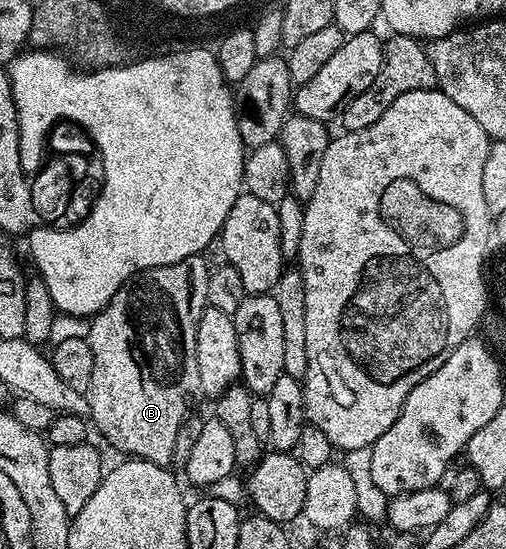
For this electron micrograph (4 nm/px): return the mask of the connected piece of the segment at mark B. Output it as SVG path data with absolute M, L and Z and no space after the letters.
M201 254L188 256L174 264L155 266L154 268L138 272L136 276L131 277L126 284L121 286L120 290L111 298L111 302L107 302L107 306L102 312L98 312L96 316L92 317L87 337L91 346L91 354L95 354L95 370L91 373L91 386L87 393L90 402L91 424L93 422L94 426L101 431L102 438L111 447L125 452L121 454L124 454L126 457L164 464L166 466L172 465L173 451L177 448L177 439L182 439L185 418L191 412L189 403L192 402L193 395L198 395L201 392L201 387L199 386L199 365L195 363L195 330L199 330L199 318L207 306L207 278L211 268L210 265L205 265L205 258Z

